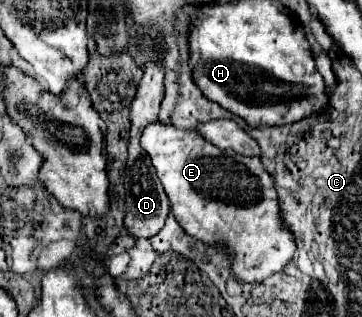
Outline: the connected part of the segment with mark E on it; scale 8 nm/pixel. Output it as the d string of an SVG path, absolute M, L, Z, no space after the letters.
M216 119L202 123L196 133L152 123L144 129L140 145L152 159L176 221L188 235L220 247L230 257L236 279L262 283L266 277L284 271L294 257L294 235L282 221L274 179L260 161L262 149L242 127L230 119Z

